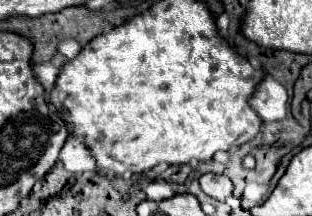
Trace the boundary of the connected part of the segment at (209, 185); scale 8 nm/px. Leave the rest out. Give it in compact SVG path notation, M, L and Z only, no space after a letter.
M203 174L199 178L199 184L201 184L201 190L215 198L215 200L225 200L231 196L233 192L233 184L227 176L217 176L217 174Z

